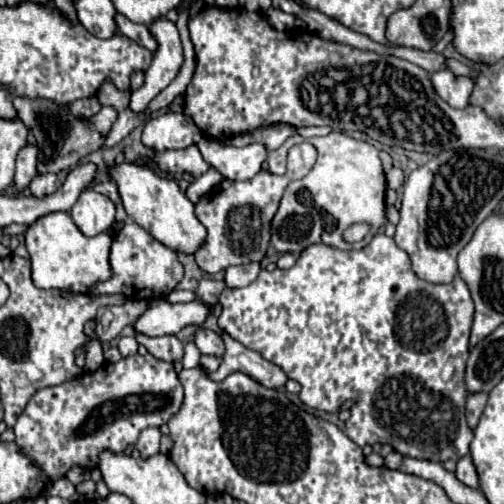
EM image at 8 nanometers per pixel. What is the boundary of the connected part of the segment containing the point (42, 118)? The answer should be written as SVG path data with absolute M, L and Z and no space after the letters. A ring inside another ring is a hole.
M14 97L14 107L18 111L18 119L36 139L40 173L58 173L62 169L70 169L78 165L82 157L102 149L112 123L118 119L118 111L114 107L102 107L96 115L92 115L92 119L76 119L68 107L56 107L56 103L48 103L46 99Z

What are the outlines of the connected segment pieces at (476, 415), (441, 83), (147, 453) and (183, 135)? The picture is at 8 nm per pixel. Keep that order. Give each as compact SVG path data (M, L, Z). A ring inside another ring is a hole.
M474 393L474 395L468 397L468 401L466 401L466 419L468 419L470 429L474 429L476 423L480 421L480 415L486 407L486 399L488 399L486 393Z
M442 69L442 71L432 73L430 79L432 79L436 93L450 107L456 107L456 109L468 107L468 97L472 93L472 79L470 77L458 77L458 75Z
M154 427L144 429L140 433L140 437L136 441L136 449L140 451L142 459L148 459L148 457L152 457L152 455L158 453L158 449L160 449L160 437L162 437L162 433L158 429L154 429Z
M164 113L146 121L142 143L154 151L186 149L202 139L202 131L186 113Z

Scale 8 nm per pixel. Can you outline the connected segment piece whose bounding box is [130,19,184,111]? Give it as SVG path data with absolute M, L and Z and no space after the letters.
M158 19L152 23L150 31L158 41L158 51L146 71L144 87L140 87L138 91L132 93L132 99L130 99L132 111L144 111L146 105L162 89L166 89L170 85L170 81L178 75L178 71L184 63L180 35L178 35L178 29L174 23L170 23L168 19Z

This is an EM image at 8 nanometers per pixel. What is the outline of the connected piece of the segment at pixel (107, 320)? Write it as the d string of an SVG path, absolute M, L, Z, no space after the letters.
M128 301L126 305L100 307L96 315L96 331L98 339L104 343L114 339L126 325L132 325L146 309L146 301Z

